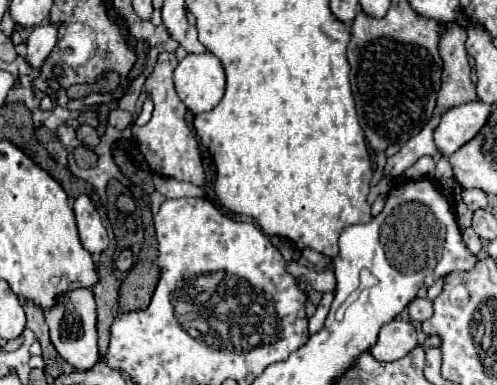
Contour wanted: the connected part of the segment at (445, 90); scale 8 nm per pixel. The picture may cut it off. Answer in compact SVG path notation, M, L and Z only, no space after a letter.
M444 22L444 32L440 36L438 50L442 54L444 72L442 72L442 86L438 92L436 108L444 112L448 108L472 102L476 98L476 88L470 80L470 62L466 54L466 30L456 22Z

